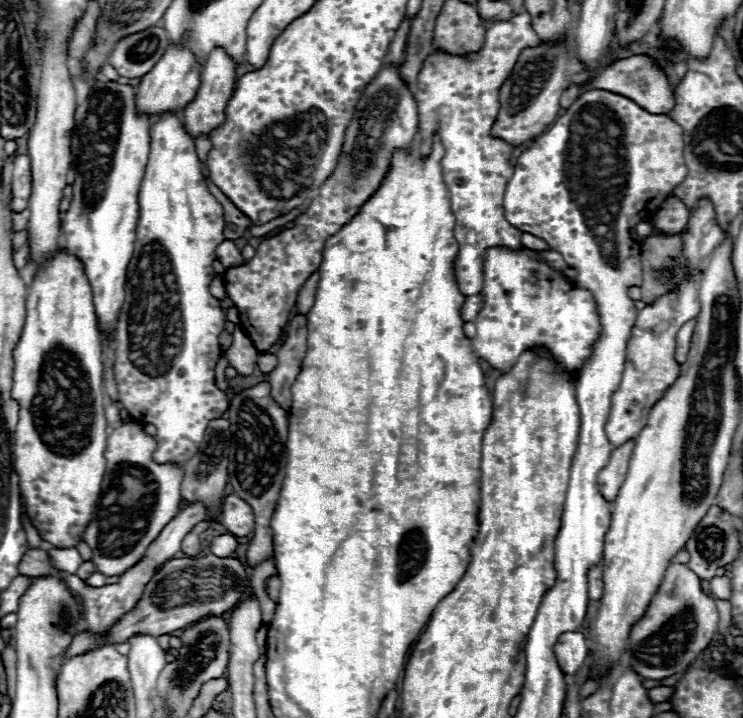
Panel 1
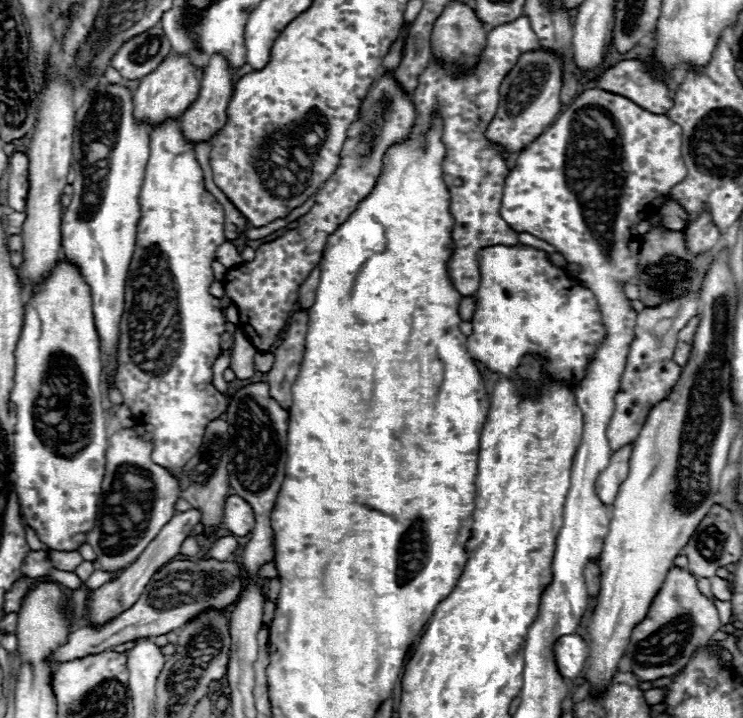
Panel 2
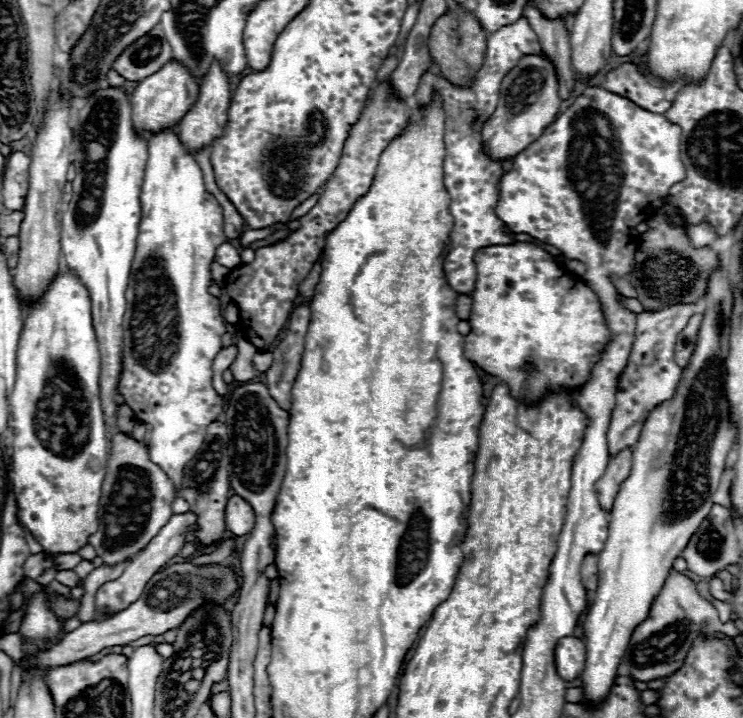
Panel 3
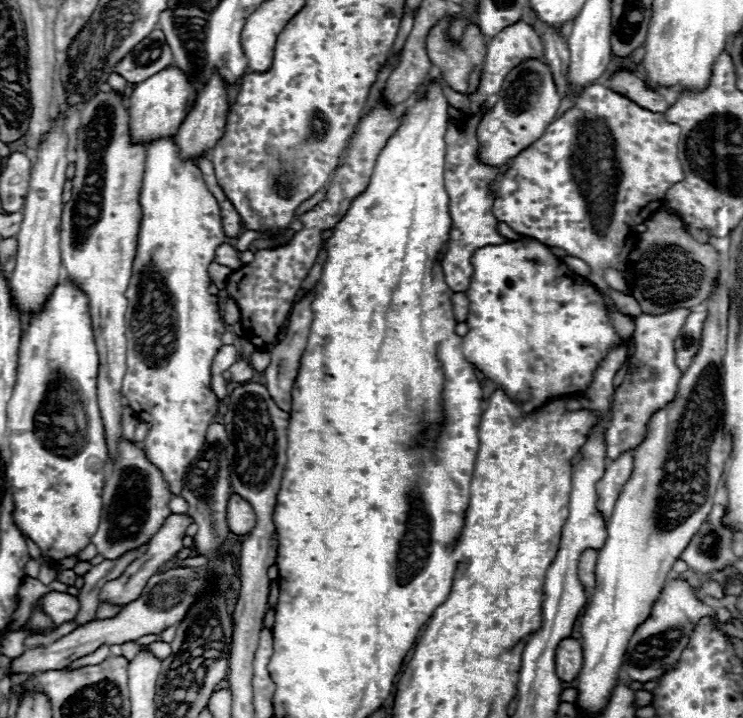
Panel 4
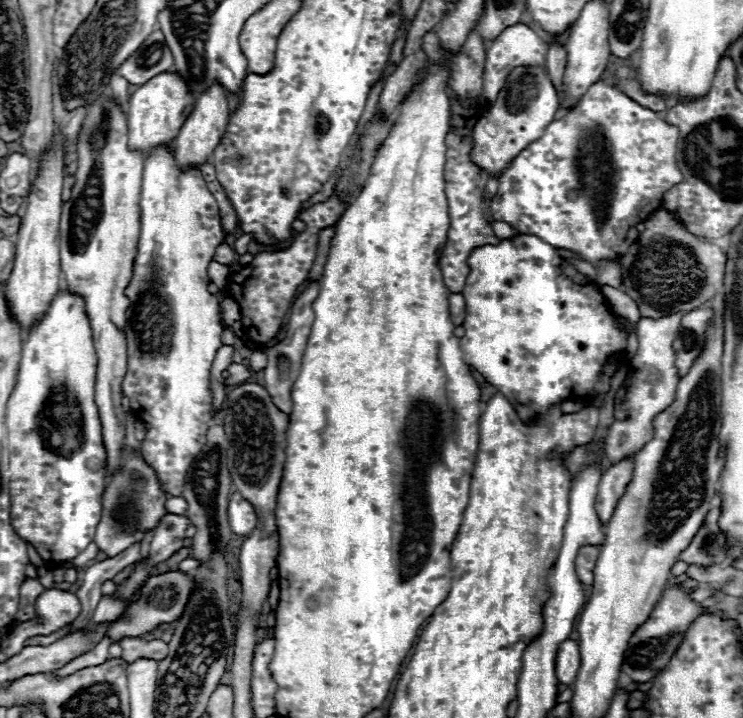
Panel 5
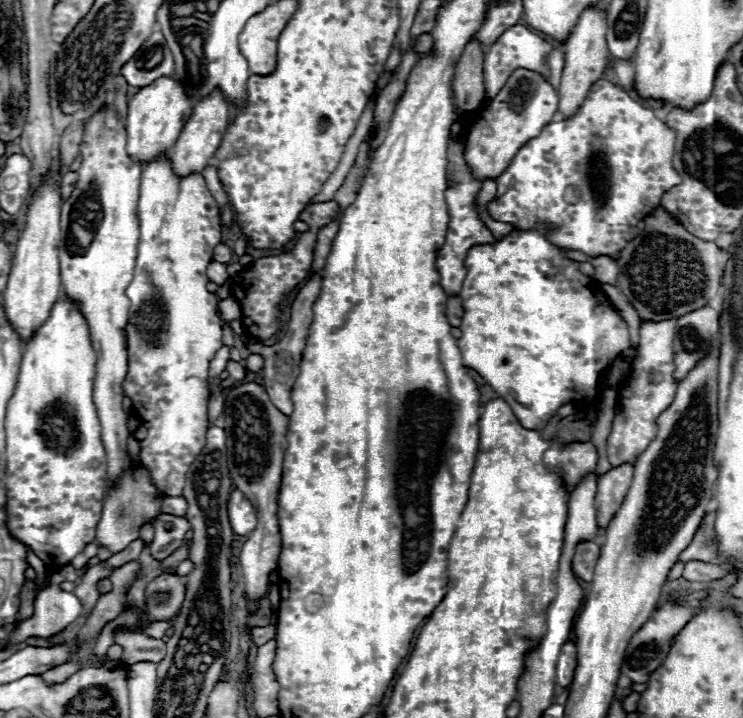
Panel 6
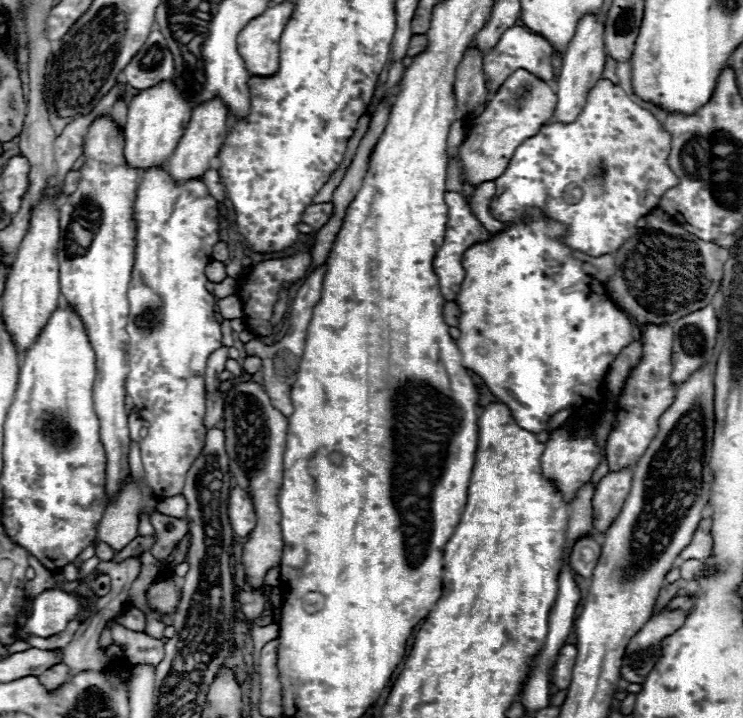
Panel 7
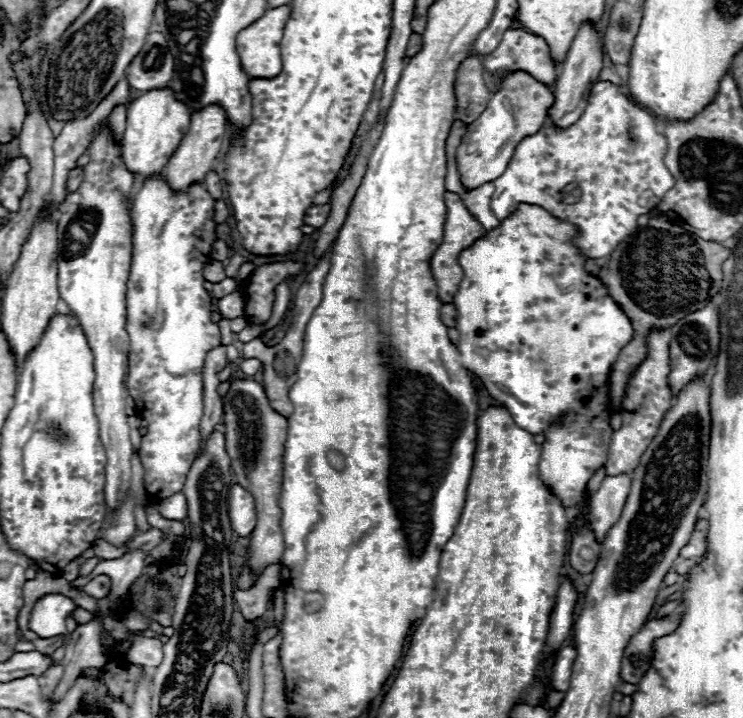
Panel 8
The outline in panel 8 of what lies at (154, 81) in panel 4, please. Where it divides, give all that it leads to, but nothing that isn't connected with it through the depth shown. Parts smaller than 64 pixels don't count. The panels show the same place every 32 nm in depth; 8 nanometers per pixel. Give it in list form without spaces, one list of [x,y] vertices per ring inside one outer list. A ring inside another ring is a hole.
[[[170,86],[154,88],[134,98],[128,104],[128,120],[122,140],[122,158],[126,168],[142,178],[148,174],[162,172],[170,156],[176,152],[182,136],[186,134],[188,124],[190,124],[190,110],[186,108],[186,104],[176,100],[174,90]]]

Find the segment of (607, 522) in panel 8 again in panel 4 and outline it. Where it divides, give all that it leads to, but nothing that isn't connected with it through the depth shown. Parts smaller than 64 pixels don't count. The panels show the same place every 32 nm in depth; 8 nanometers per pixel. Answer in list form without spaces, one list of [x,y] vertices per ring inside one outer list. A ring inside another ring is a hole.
[[[624,452],[620,458],[608,462],[602,480],[598,480],[598,484],[596,484],[598,508],[606,518],[612,514],[614,502],[616,502],[624,482],[630,478],[630,474],[632,474],[632,452]]]

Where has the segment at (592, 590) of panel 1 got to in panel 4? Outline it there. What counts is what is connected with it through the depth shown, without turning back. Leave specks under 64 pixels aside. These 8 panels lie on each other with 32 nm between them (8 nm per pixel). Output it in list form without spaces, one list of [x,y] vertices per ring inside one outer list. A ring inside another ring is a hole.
[[[586,550],[580,558],[578,574],[586,588],[594,588],[594,584],[596,584],[596,558],[598,558],[596,550]]]

